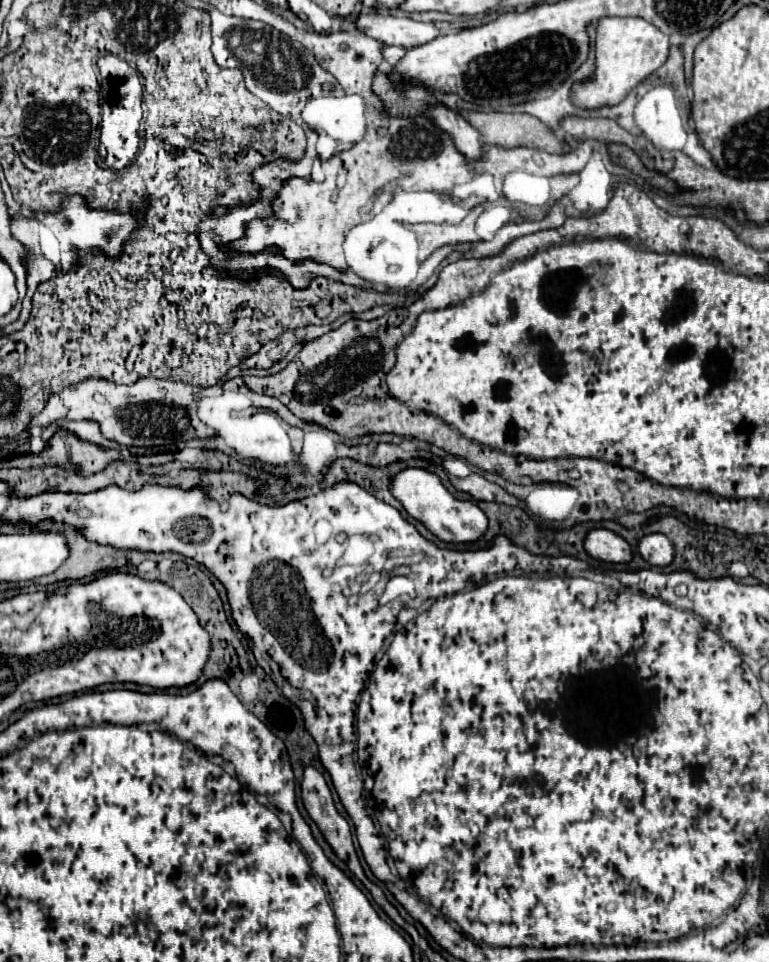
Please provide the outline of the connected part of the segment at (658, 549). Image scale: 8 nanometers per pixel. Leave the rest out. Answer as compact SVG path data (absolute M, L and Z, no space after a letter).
M650 533L644 535L638 541L638 553L650 563L650 565L670 565L672 563L672 543L662 533Z

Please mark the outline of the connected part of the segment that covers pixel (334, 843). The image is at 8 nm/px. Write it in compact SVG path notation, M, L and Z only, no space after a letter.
M306 767L304 769L304 779L302 779L302 803L304 803L304 807L306 807L306 811L308 811L308 815L312 817L312 821L318 825L318 829L322 831L322 835L324 835L324 839L328 841L328 845L332 847L332 851L336 853L336 857L340 859L340 861L344 861L346 865L348 865L348 869L352 871L352 875L358 879L358 881L362 881L362 885L372 893L372 897L374 897L374 901L376 901L376 905L380 905L384 911L386 911L386 915L398 925L398 927L402 927L416 943L420 943L418 941L418 931L412 927L412 925L408 925L402 917L400 917L400 913L396 911L396 907L394 905L390 905L388 903L388 899L384 897L384 893L382 893L382 889L378 887L378 885L374 885L372 881L368 881L368 877L364 875L364 871L362 871L362 865L360 865L360 861L358 861L358 855L356 855L356 849L354 849L354 843L352 843L352 833L350 833L350 827L348 827L348 823L346 823L346 819L336 811L336 807L334 807L334 801L332 801L332 795L330 795L330 787L328 787L328 783L326 783L326 779L322 777L322 773L320 771L316 771L314 767Z

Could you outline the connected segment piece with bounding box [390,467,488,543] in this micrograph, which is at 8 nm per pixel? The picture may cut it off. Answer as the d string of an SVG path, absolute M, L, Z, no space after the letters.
M406 467L406 469L398 471L392 479L390 493L402 503L402 507L408 511L408 515L422 521L428 527L428 531L432 531L438 539L442 539L446 543L476 541L482 537L482 533L488 527L488 519L476 503L472 503L468 499L458 499L456 495L452 495L444 487L442 479L428 469Z

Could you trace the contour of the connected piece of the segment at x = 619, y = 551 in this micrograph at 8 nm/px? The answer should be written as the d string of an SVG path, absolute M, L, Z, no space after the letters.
M590 529L584 539L584 549L590 557L608 563L626 563L632 559L630 545L616 533L608 529Z

